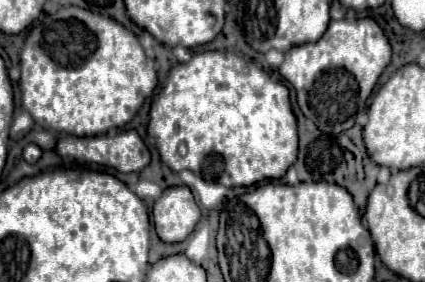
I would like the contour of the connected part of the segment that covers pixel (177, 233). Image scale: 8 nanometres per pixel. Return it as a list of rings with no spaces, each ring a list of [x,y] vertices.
[[[167,187],[163,195],[155,201],[153,207],[153,223],[157,235],[165,243],[183,241],[201,217],[199,205],[189,187]]]

